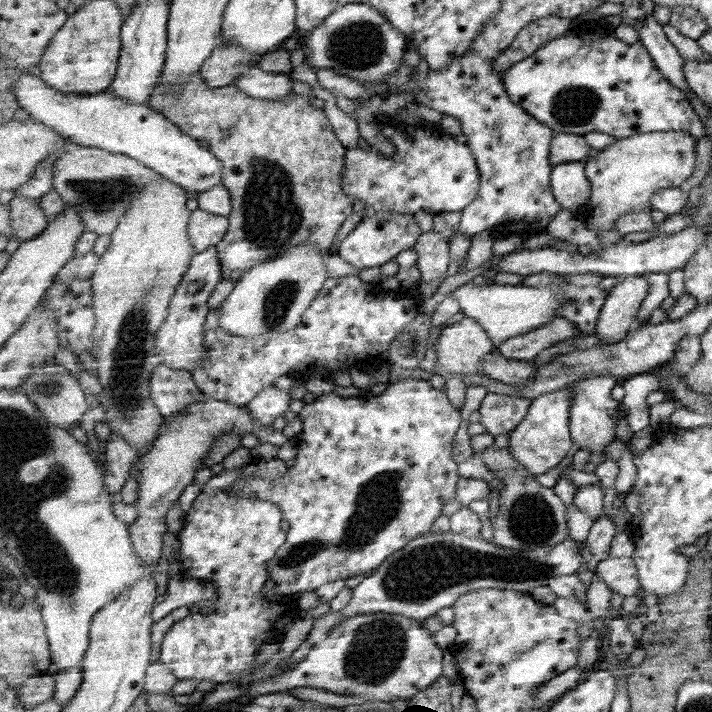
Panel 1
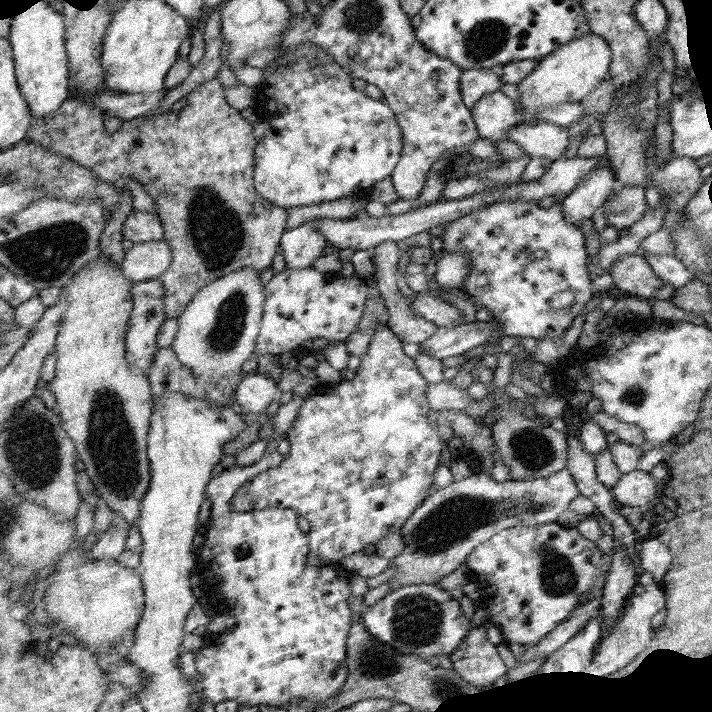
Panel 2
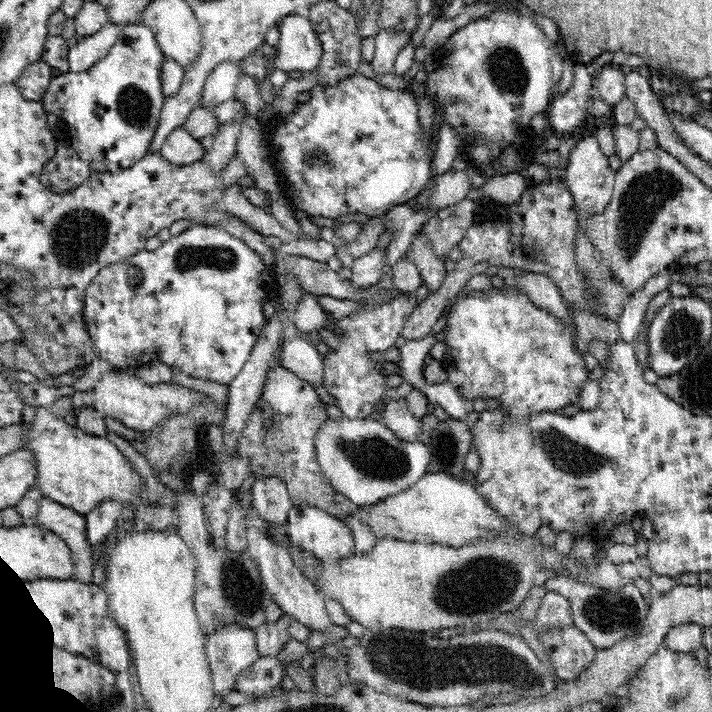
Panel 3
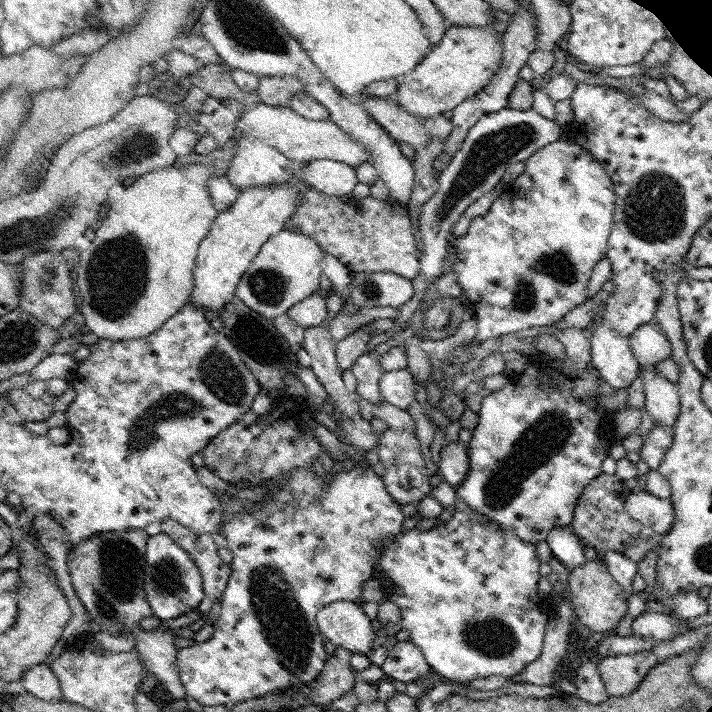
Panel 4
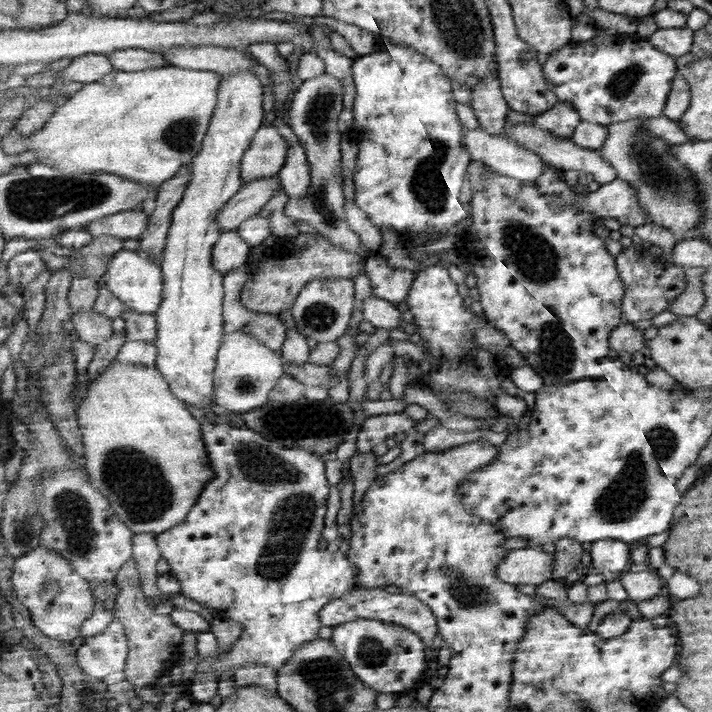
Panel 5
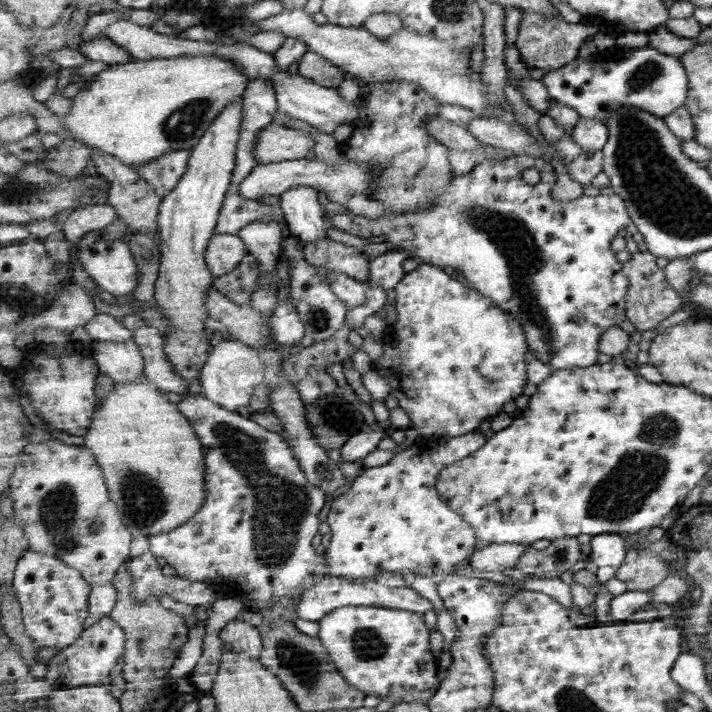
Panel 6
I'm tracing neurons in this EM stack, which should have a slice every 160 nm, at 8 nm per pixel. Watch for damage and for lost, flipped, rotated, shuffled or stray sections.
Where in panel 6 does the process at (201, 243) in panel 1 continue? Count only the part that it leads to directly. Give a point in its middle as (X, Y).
(226, 252)

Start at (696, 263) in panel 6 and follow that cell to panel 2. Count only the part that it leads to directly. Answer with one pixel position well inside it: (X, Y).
(579, 206)

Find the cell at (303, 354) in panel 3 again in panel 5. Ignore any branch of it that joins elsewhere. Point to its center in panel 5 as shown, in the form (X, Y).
(323, 312)

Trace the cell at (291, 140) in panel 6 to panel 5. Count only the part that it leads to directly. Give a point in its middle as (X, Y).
(266, 158)

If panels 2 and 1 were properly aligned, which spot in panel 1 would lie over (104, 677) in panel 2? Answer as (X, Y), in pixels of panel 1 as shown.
(60, 628)

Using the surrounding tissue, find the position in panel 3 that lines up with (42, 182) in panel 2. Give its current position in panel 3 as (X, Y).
(164, 587)

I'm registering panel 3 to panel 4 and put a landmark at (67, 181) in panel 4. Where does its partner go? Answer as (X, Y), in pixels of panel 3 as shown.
(460, 684)

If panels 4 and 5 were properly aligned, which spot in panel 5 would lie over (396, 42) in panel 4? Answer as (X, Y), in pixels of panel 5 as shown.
(173, 109)

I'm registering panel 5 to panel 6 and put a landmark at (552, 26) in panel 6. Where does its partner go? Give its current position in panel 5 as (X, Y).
(547, 18)

